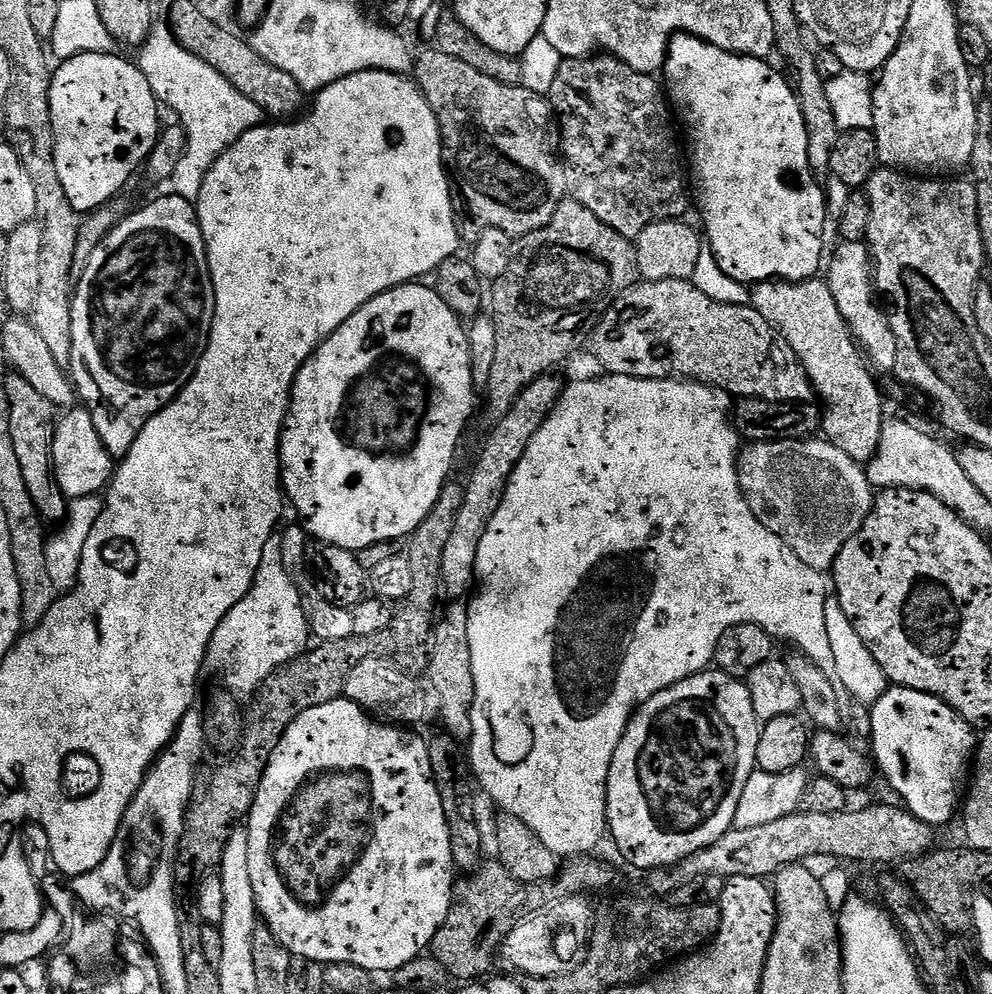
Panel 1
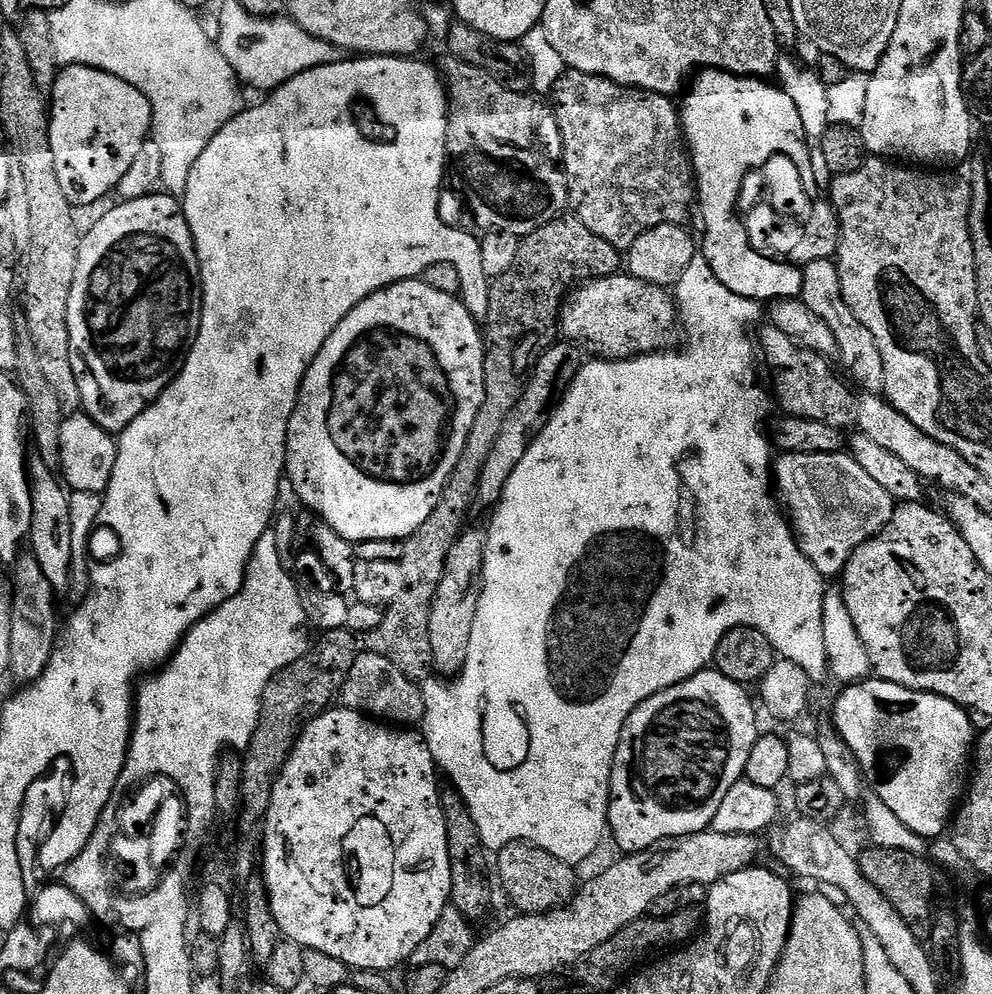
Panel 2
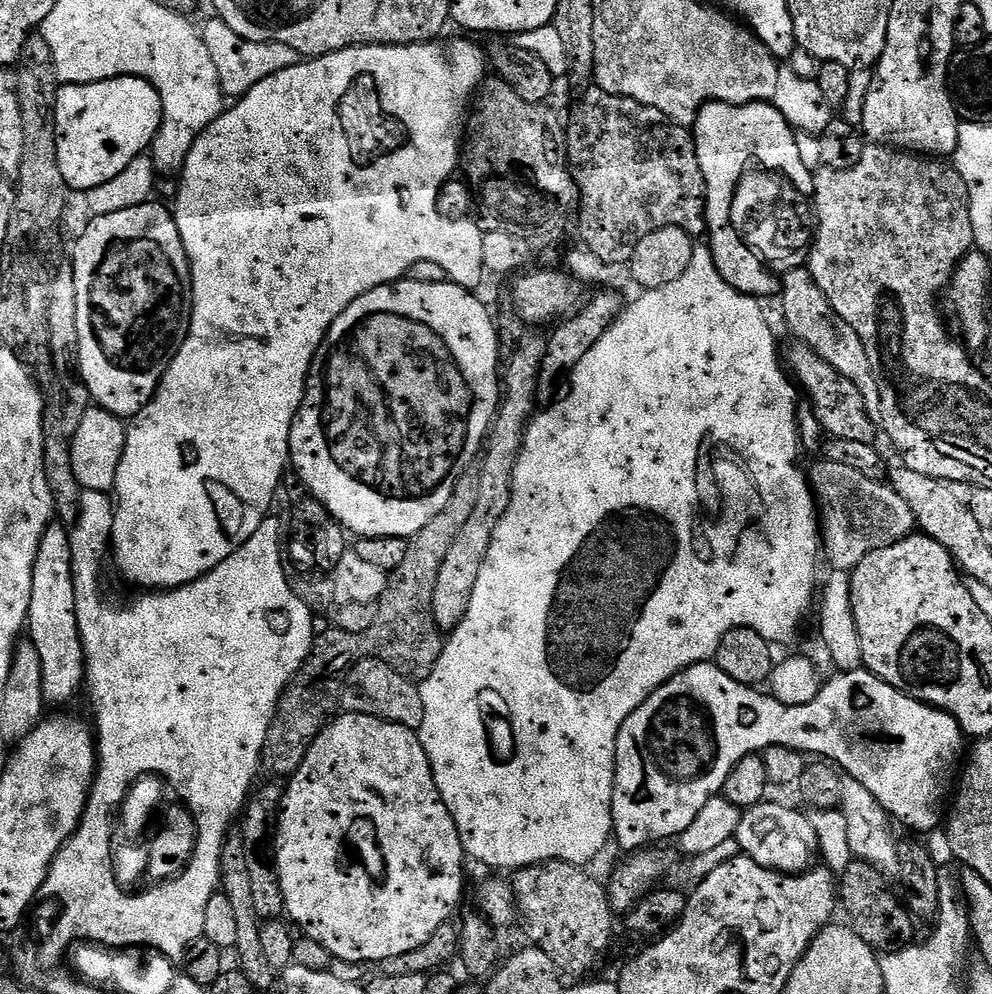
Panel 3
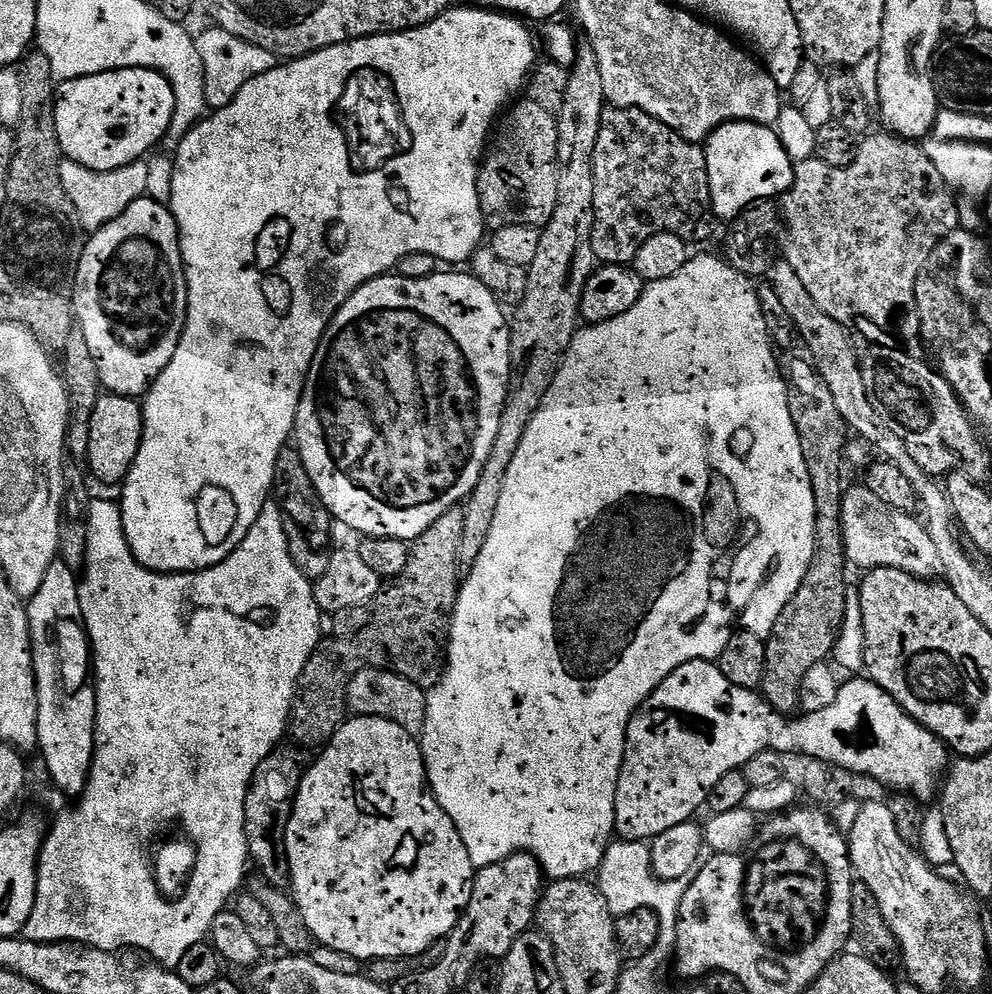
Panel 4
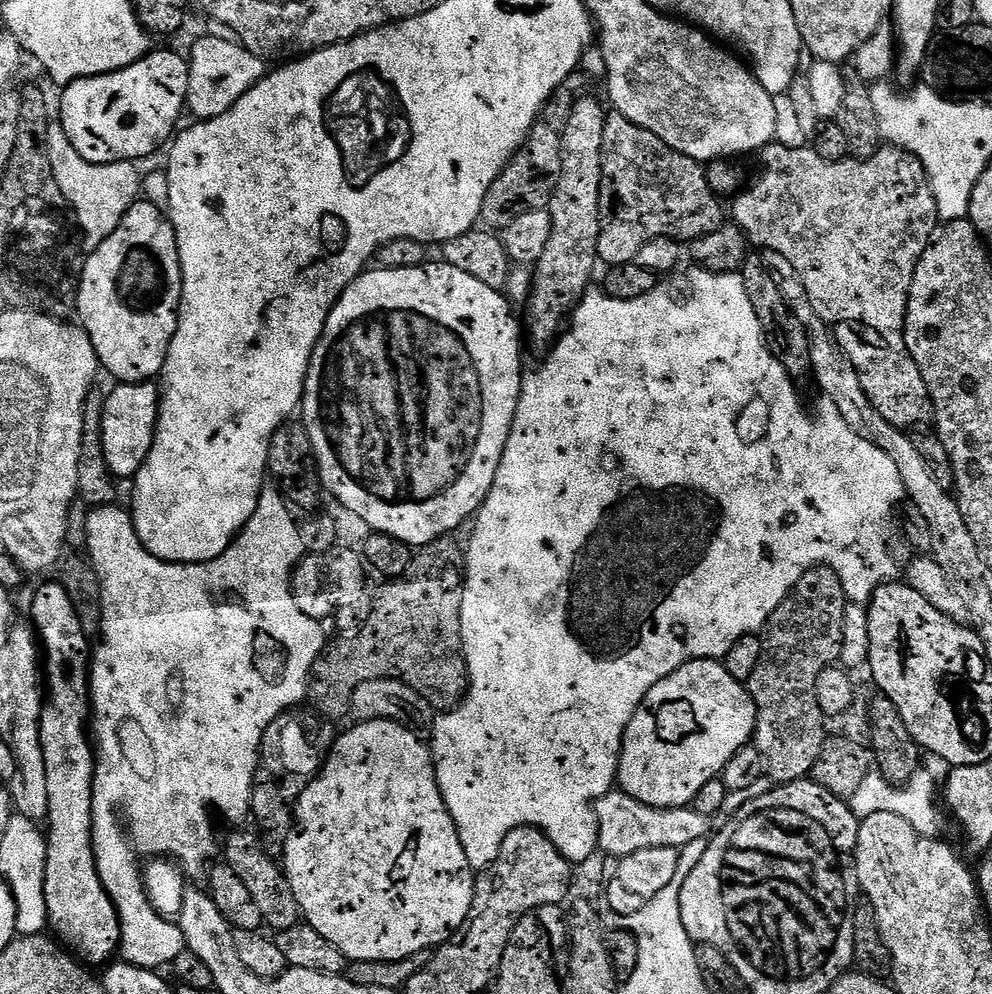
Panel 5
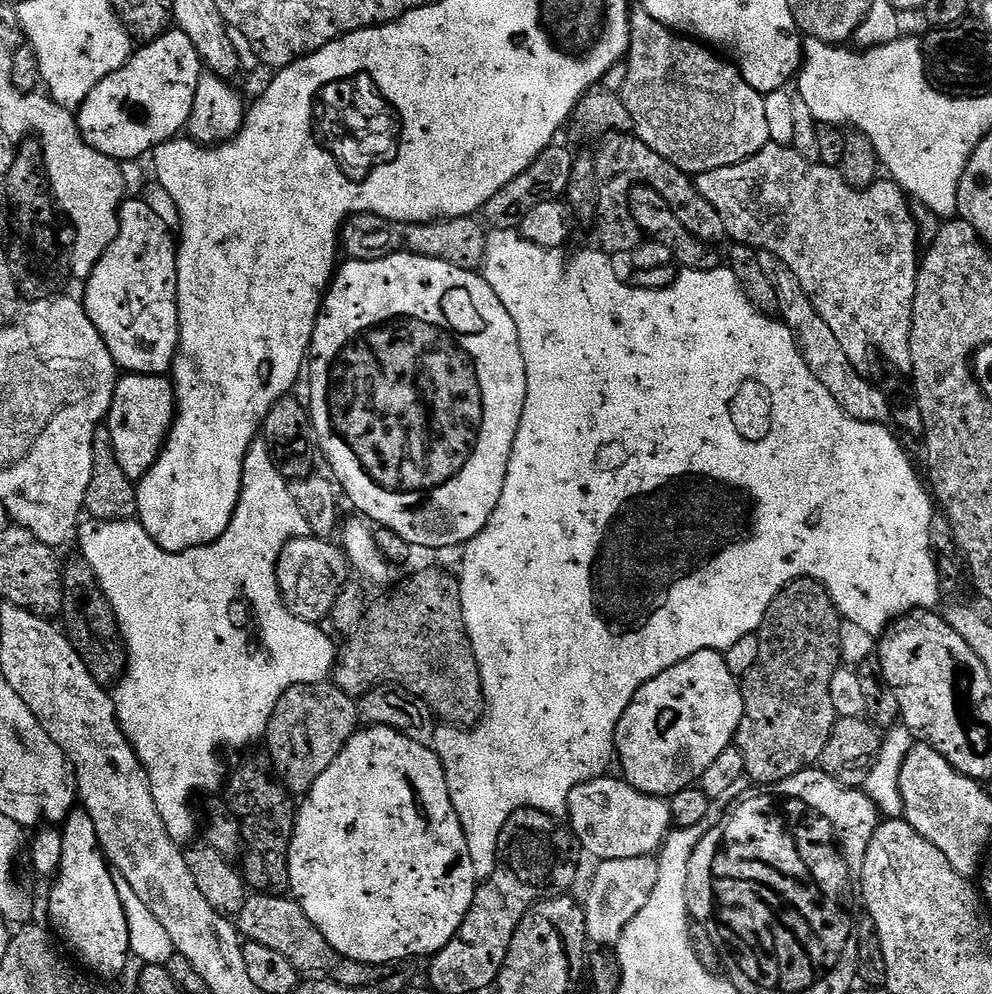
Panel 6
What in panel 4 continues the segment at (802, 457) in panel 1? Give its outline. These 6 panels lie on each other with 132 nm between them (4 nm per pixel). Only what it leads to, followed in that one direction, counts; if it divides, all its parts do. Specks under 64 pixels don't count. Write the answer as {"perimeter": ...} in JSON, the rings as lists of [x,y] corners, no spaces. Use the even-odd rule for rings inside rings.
{"perimeter":[[[863,486],[849,487],[842,502],[842,534],[846,542],[849,565],[856,567],[857,564],[858,567],[864,568],[863,570],[901,568],[903,572],[911,572],[921,578],[935,577],[940,572],[938,549],[934,547],[934,541],[931,540],[927,527],[921,521],[919,524],[916,518],[915,515],[902,510],[894,510],[894,506],[886,506],[886,502],[882,502],[882,498],[874,494],[874,490]]]}

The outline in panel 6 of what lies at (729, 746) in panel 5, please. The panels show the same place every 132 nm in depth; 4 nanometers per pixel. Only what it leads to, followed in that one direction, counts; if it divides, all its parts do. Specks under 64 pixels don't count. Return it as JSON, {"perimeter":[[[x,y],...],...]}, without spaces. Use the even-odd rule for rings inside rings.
{"perimeter":[[[702,650],[698,654],[690,654],[690,658],[686,658],[674,666],[670,666],[670,670],[666,670],[662,674],[658,674],[658,678],[646,682],[646,686],[642,686],[638,690],[638,694],[634,694],[630,706],[626,706],[626,714],[622,714],[622,718],[616,727],[616,756],[618,757],[618,768],[620,764],[621,770],[624,771],[620,771],[623,779],[630,786],[638,789],[640,792],[644,792],[646,795],[663,798],[670,798],[682,790],[693,787],[699,781],[700,775],[710,767],[710,762],[714,762],[714,758],[718,758],[718,754],[722,754],[722,750],[733,747],[736,731],[743,717],[744,693],[741,685],[738,683],[737,677],[730,674],[730,670],[724,661],[724,653]]]}

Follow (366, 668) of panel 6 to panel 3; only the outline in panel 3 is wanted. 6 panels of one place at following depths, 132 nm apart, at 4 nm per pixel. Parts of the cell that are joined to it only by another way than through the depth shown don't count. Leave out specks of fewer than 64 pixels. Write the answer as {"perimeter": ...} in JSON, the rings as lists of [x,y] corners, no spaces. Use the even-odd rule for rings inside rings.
{"perimeter":[[[476,470],[463,472],[446,506],[442,506],[442,510],[438,510],[438,514],[434,514],[434,518],[426,522],[422,530],[410,537],[406,558],[397,569],[391,571],[386,590],[380,595],[376,621],[370,630],[350,634],[341,628],[329,626],[321,636],[319,633],[313,639],[308,661],[300,667],[280,696],[276,717],[266,738],[262,768],[272,775],[269,777],[291,778],[298,766],[302,766],[302,758],[306,758],[306,750],[310,750],[314,738],[318,738],[318,734],[341,711],[340,691],[344,685],[344,673],[353,664],[360,660],[378,659],[398,670],[398,674],[407,680],[423,682],[430,678],[445,641],[440,627],[434,622],[434,585],[438,582],[442,562],[446,562],[446,553],[478,502],[479,477]]]}

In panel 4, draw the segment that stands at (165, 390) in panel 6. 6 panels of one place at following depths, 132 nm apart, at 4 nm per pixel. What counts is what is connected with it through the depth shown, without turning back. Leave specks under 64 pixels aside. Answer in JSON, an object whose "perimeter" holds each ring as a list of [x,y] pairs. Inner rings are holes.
{"perimeter":[[[101,395],[98,406],[94,406],[94,414],[90,418],[90,450],[86,461],[87,471],[92,471],[91,479],[100,484],[123,485],[124,479],[130,474],[130,466],[134,466],[134,458],[140,449],[142,442],[142,430],[144,429],[144,410],[139,399],[131,396]]]}

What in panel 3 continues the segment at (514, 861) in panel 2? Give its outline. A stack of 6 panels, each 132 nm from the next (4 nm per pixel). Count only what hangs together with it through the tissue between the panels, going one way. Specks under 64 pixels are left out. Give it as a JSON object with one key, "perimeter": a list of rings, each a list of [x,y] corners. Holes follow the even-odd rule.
{"perimeter":[[[547,860],[545,864],[531,864],[529,868],[521,868],[511,877],[512,889],[516,895],[516,910],[519,923],[524,923],[524,932],[535,947],[541,948],[560,969],[565,977],[584,978],[600,964],[604,951],[612,944],[612,904],[608,901],[608,890],[600,884],[581,865],[567,864],[561,860]]]}

